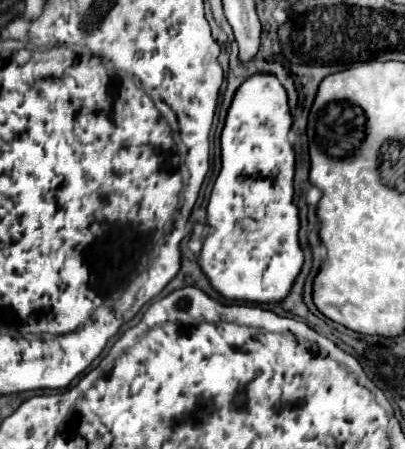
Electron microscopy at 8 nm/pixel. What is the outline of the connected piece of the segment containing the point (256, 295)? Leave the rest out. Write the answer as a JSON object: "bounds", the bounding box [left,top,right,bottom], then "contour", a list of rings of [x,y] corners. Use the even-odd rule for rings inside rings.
{"bounds":[197,73,305,303],"contour":[[[255,73],[235,91],[221,133],[221,171],[207,205],[211,233],[203,239],[197,257],[211,287],[225,299],[279,303],[303,269],[305,257],[297,237],[299,209],[293,203],[291,123],[287,91],[275,75]]]}

